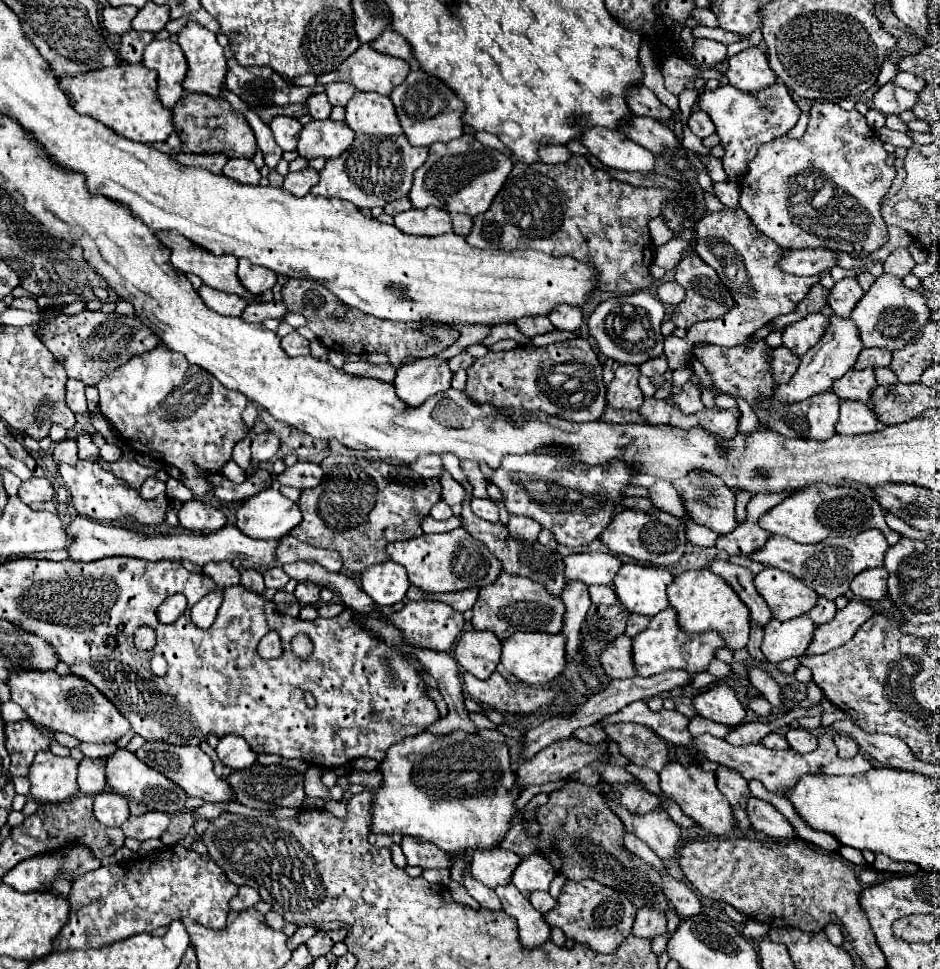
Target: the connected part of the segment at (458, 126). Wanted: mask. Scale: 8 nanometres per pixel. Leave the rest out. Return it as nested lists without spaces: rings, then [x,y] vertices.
[[[412,69],[408,77],[392,91],[390,99],[396,107],[404,135],[412,145],[432,145],[436,141],[448,143],[464,133],[464,101],[460,101],[456,93],[452,93],[452,89],[448,89],[448,85],[444,85],[438,77],[424,73],[422,69]]]

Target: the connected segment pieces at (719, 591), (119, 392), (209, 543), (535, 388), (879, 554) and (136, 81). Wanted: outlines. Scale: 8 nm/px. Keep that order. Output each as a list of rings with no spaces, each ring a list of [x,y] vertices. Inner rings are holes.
[[[690,569],[674,577],[674,581],[668,585],[668,601],[670,607],[678,611],[678,623],[684,631],[702,633],[706,629],[716,629],[722,633],[730,651],[746,647],[750,633],[748,607],[740,601],[736,591],[710,569]]]
[[[166,347],[132,357],[126,365],[118,367],[110,377],[98,383],[98,391],[100,411],[114,425],[118,437],[132,445],[136,451],[150,453],[158,461],[176,467],[182,473],[182,483],[196,497],[212,493],[214,485],[208,481],[208,477],[222,475],[222,467],[230,461],[234,445],[250,435],[250,429],[242,421],[242,411],[248,399],[240,391],[226,389],[216,377],[198,365],[190,365],[182,353],[170,351]]]
[[[76,517],[68,533],[74,535],[74,543],[66,549],[74,561],[96,561],[102,557],[112,557],[112,555],[124,555],[124,557],[138,557],[146,561],[160,561],[160,559],[190,559],[196,565],[204,565],[208,561],[250,561],[254,565],[274,565],[276,557],[274,551],[278,547],[278,541],[260,541],[260,539],[250,539],[248,535],[240,533],[236,525],[226,525],[220,529],[220,533],[212,535],[168,535],[168,537],[152,537],[152,535],[136,535],[124,527],[118,527],[116,523],[100,523],[88,517]]]
[[[568,339],[546,347],[520,345],[512,351],[488,351],[476,359],[468,371],[466,393],[478,403],[492,403],[498,407],[514,407],[526,411],[544,411],[548,415],[586,423],[602,417],[606,409],[606,387],[602,383],[602,363],[586,339]],[[548,375],[568,375],[560,387],[548,383]]]
[[[868,529],[848,539],[824,539],[814,545],[800,545],[786,537],[772,535],[766,541],[764,549],[752,553],[752,557],[748,559],[762,563],[766,567],[782,569],[794,575],[796,579],[800,579],[804,585],[812,587],[820,597],[834,601],[838,595],[844,595],[850,589],[850,581],[854,579],[854,575],[858,575],[868,567],[882,567],[886,549],[888,549],[888,543],[880,529]]]
[[[122,63],[118,67],[84,73],[80,77],[64,77],[64,79],[58,77],[58,83],[70,95],[78,113],[94,117],[96,121],[104,123],[106,127],[114,129],[118,135],[126,139],[154,145],[154,143],[166,141],[174,131],[172,111],[160,103],[154,91],[156,73],[150,69],[144,69],[142,63],[140,65]],[[136,93],[140,93],[138,99],[136,99]]]

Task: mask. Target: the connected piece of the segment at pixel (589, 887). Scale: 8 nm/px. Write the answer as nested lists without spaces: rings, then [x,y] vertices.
[[[568,881],[558,897],[558,903],[552,911],[546,913],[546,923],[560,927],[566,937],[572,937],[578,943],[584,943],[600,953],[614,953],[620,943],[632,933],[632,925],[636,919],[636,907],[620,899],[614,889],[600,885],[598,881]]]

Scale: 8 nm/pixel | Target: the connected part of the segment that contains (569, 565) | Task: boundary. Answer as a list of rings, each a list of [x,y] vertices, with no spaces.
[[[576,553],[564,557],[566,565],[566,579],[580,579],[586,585],[608,585],[622,565],[622,561],[610,553]]]

